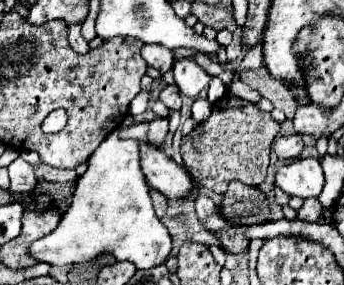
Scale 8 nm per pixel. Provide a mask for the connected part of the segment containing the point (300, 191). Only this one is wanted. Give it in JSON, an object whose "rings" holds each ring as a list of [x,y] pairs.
{"rings":[[[296,159],[276,173],[276,185],[294,197],[318,197],[324,187],[324,171],[320,159]]]}

